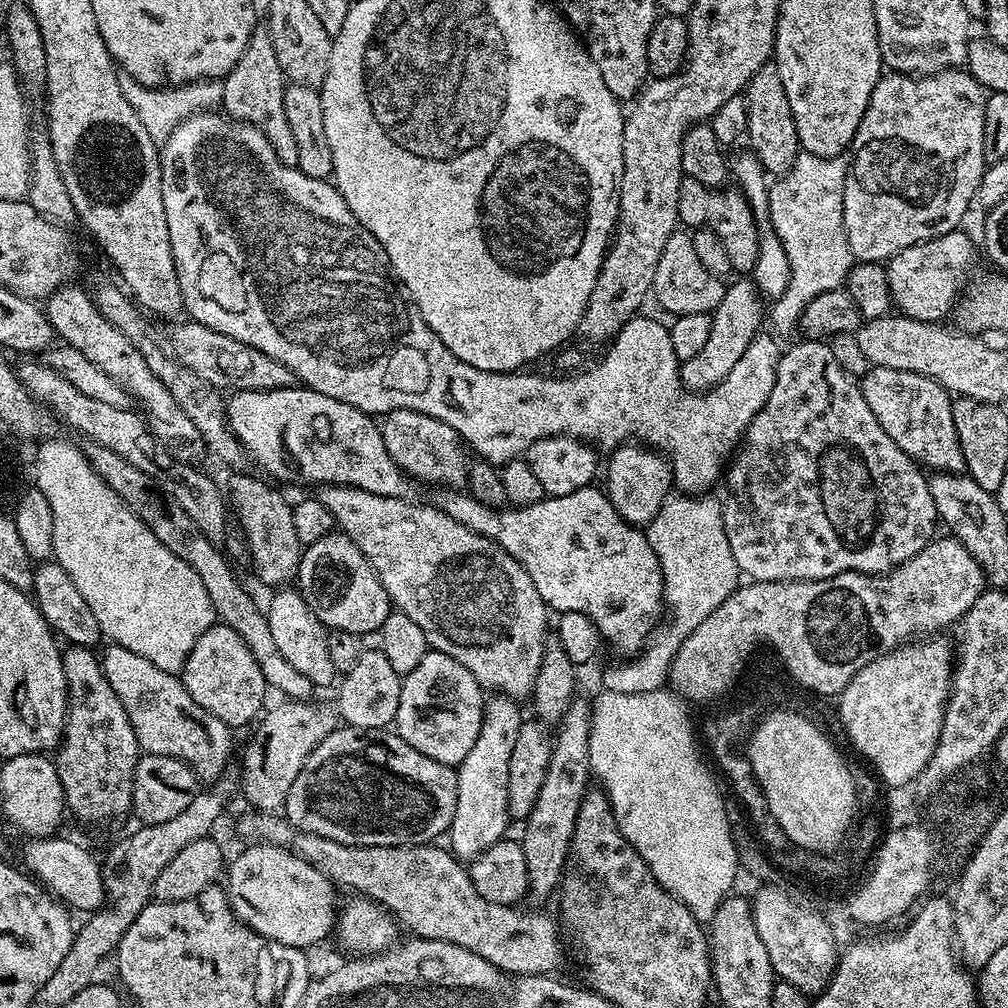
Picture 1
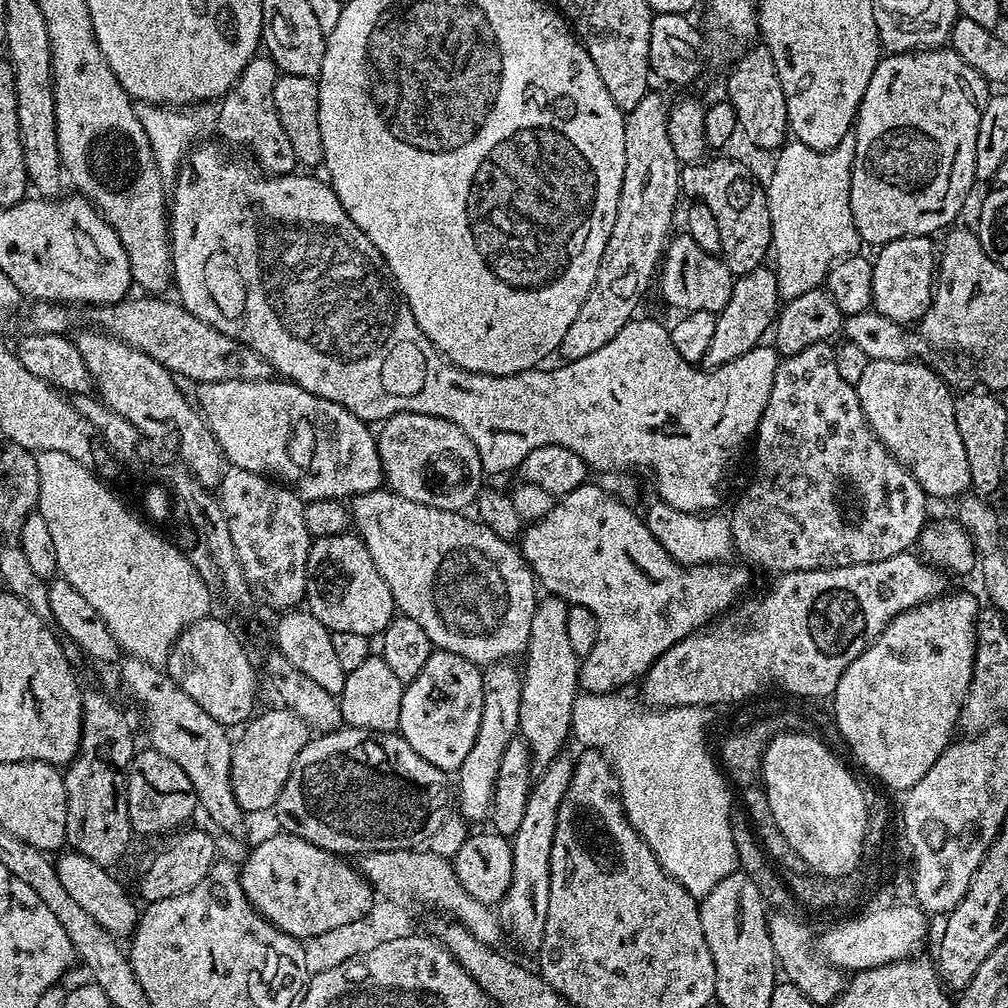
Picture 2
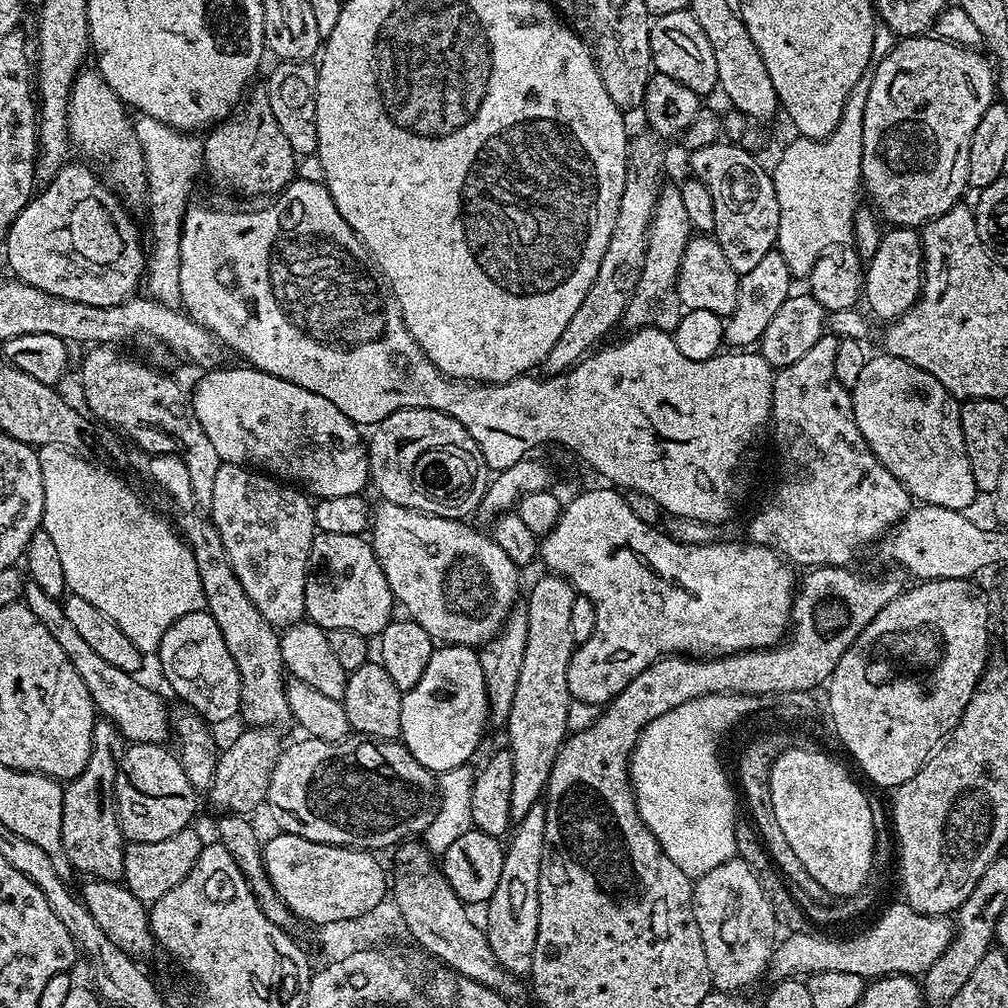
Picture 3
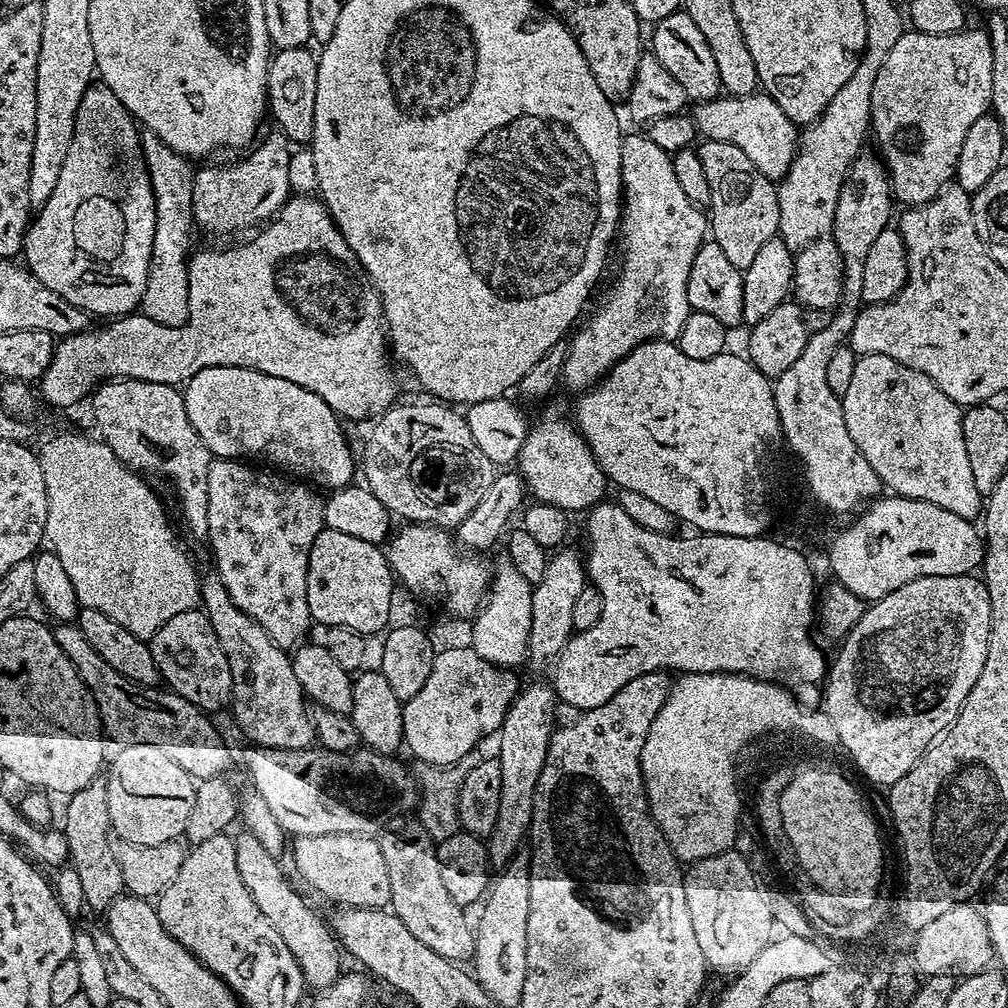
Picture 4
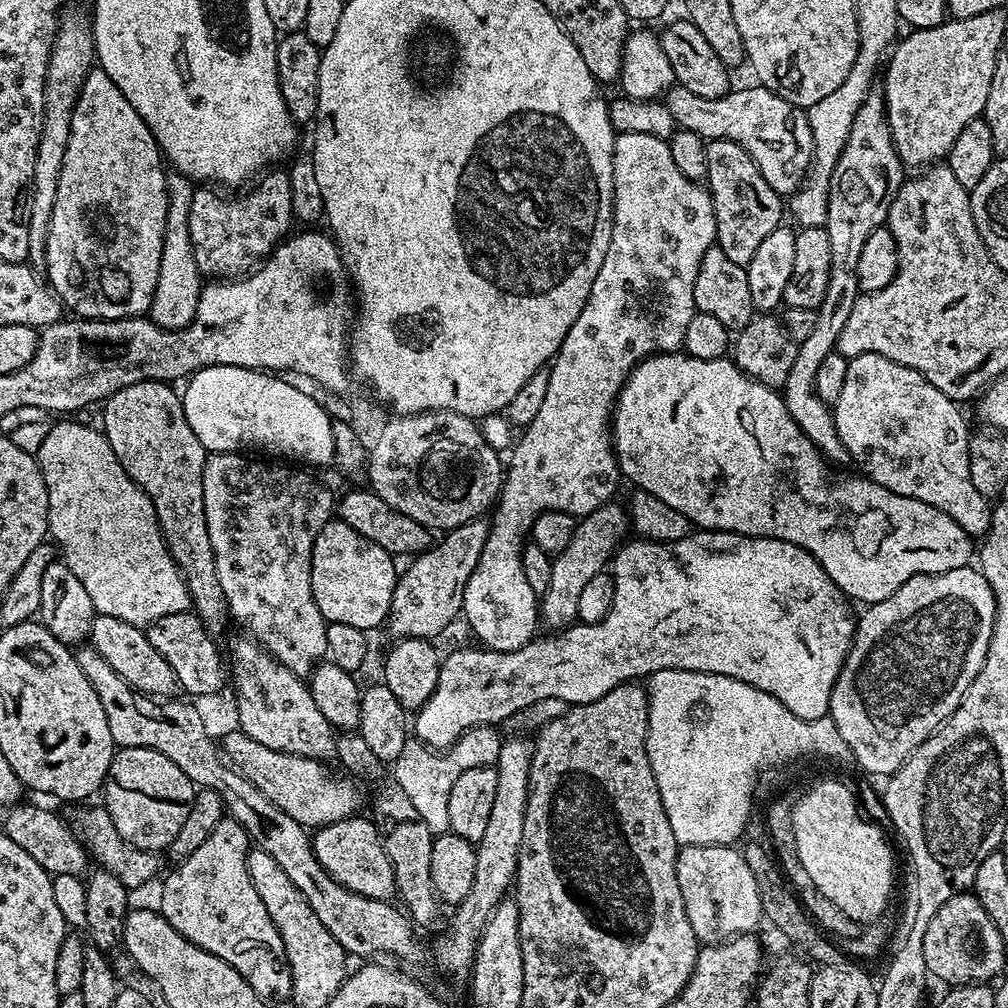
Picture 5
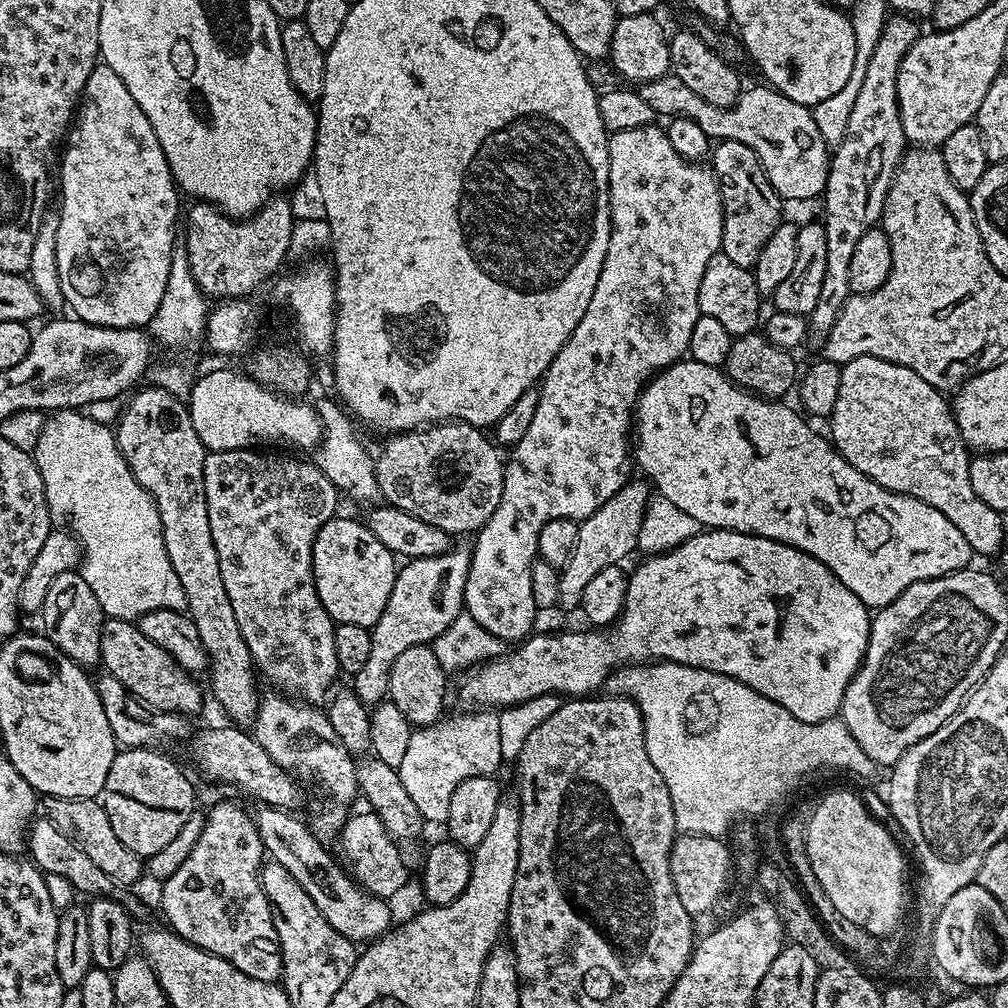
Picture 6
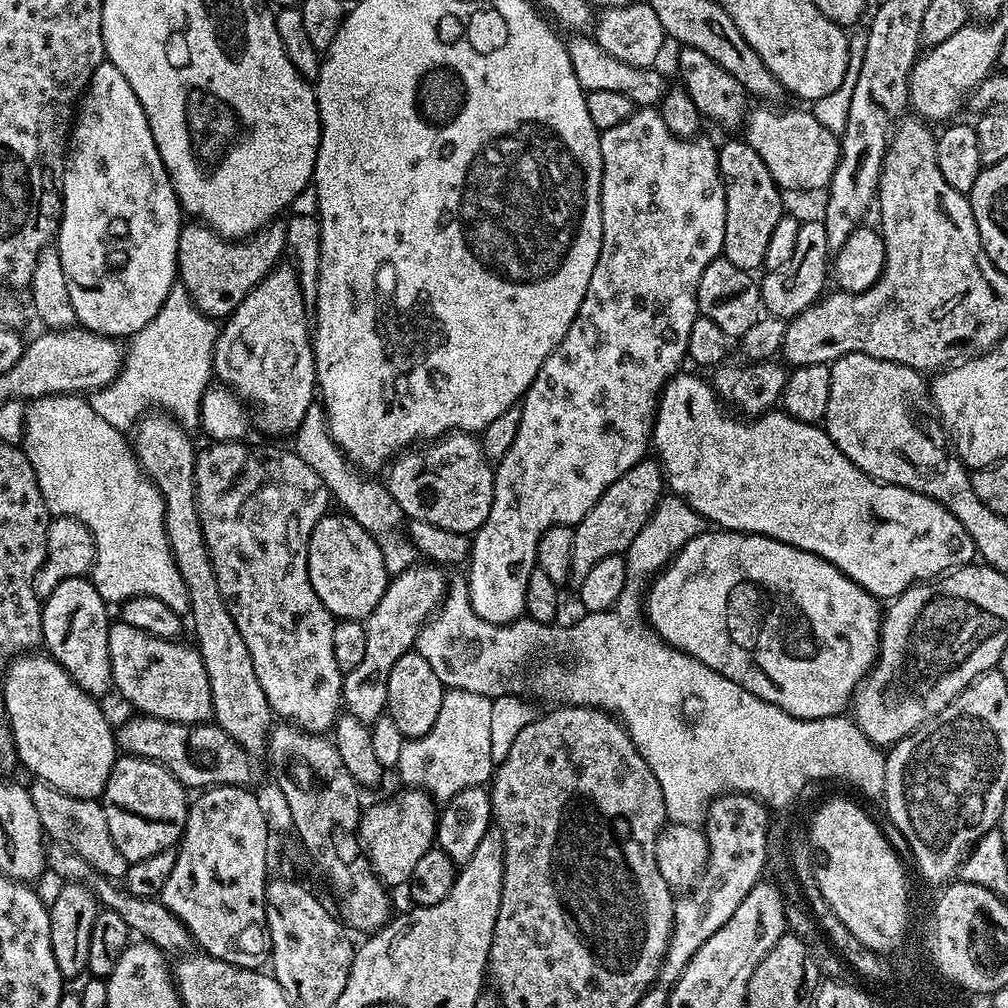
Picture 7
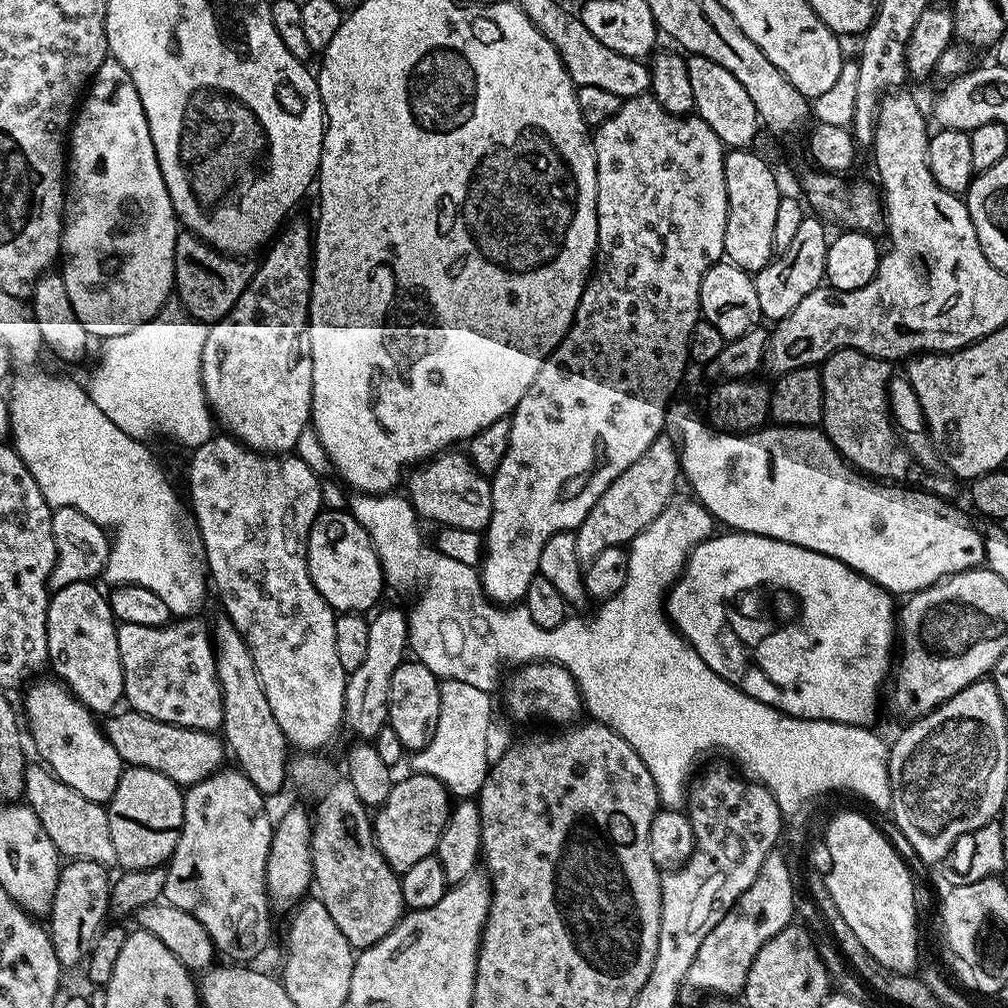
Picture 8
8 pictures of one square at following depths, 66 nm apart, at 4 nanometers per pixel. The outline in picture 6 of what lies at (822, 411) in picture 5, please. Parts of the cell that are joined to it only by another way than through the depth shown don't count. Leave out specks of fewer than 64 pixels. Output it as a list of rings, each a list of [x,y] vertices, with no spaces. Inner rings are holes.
[[[901,14],[889,15],[882,26],[882,38],[874,46],[874,54],[866,65],[866,78],[858,89],[858,99],[850,110],[850,119],[846,121],[846,134],[842,142],[835,145],[828,165],[828,181],[824,187],[822,203],[825,216],[822,223],[826,230],[826,278],[822,278],[822,287],[818,302],[810,313],[810,334],[818,342],[828,336],[830,326],[838,322],[842,306],[846,306],[850,290],[850,257],[854,246],[862,242],[862,234],[881,223],[884,203],[896,176],[896,167],[900,157],[906,151],[906,141],[902,130],[902,120],[898,110],[898,66],[906,58],[906,50],[914,46],[918,29],[915,19]]]

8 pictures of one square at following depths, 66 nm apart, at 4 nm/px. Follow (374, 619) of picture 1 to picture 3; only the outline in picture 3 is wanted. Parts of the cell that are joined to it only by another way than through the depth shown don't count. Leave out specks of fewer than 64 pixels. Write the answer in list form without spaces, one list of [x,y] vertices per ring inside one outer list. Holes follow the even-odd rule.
[[[317,531],[308,559],[307,619],[325,630],[350,630],[376,638],[393,619],[392,608],[394,597],[371,543],[364,536]]]

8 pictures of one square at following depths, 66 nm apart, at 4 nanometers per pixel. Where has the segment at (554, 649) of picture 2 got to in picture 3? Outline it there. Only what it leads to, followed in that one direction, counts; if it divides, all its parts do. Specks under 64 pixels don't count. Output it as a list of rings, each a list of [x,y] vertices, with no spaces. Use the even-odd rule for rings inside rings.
[[[544,574],[541,580],[533,582],[532,589],[528,592],[528,604],[526,603],[524,608],[526,654],[522,654],[522,674],[518,674],[518,690],[514,690],[514,706],[510,706],[506,725],[506,731],[508,731],[506,748],[512,754],[514,766],[514,783],[510,786],[510,814],[516,822],[526,818],[526,814],[530,814],[532,807],[541,803],[548,786],[550,770],[570,732],[568,715],[572,712],[574,701],[568,692],[566,674],[570,670],[572,654],[578,647],[574,633],[570,631],[570,614],[576,595],[578,595],[577,589],[571,582],[555,574]]]

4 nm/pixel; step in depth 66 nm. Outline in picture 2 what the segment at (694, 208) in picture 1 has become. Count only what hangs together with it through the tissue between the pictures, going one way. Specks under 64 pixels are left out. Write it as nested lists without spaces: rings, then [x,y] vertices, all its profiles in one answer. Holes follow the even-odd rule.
[[[705,159],[698,164],[686,164],[680,170],[680,190],[685,197],[695,198],[714,214],[721,234],[722,257],[733,277],[750,274],[769,259],[772,246],[772,223],[768,209],[768,194],[763,183],[752,177],[752,172],[736,160]]]

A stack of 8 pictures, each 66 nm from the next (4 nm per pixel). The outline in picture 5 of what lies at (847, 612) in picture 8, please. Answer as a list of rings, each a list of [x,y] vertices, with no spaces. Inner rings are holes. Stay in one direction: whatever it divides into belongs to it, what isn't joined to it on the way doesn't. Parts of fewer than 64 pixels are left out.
[[[696,530],[686,538],[667,542],[632,538],[621,543],[616,549],[616,555],[610,561],[610,575],[614,582],[614,606],[610,606],[610,614],[606,614],[602,622],[597,624],[577,622],[555,634],[544,634],[548,636],[541,635],[539,638],[534,638],[517,652],[494,652],[483,646],[475,646],[476,648],[460,648],[449,656],[445,655],[440,661],[438,686],[434,686],[434,694],[430,694],[428,701],[415,713],[415,739],[431,749],[448,750],[461,735],[472,728],[500,726],[503,720],[508,720],[518,712],[524,712],[527,708],[542,703],[543,700],[561,700],[564,706],[589,704],[602,698],[602,694],[610,694],[610,690],[614,690],[620,684],[639,681],[641,678],[654,675],[658,670],[667,668],[709,672],[719,676],[738,678],[738,682],[746,682],[778,698],[778,702],[782,702],[782,706],[786,706],[790,714],[798,714],[798,718],[803,720],[821,720],[823,716],[829,715],[828,703],[832,697],[834,682],[842,670],[844,659],[848,656],[857,621],[854,616],[852,620],[853,605],[840,591],[840,587],[826,574],[826,570],[822,570],[819,562],[805,548],[799,548],[785,540],[776,540],[773,536],[743,536],[737,532],[711,530]]]

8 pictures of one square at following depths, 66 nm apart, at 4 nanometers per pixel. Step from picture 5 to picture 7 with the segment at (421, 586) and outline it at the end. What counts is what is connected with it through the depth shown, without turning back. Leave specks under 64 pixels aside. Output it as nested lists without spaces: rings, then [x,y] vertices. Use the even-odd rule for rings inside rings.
[[[416,562],[402,573],[393,575],[388,581],[388,589],[382,594],[382,602],[374,606],[368,619],[363,621],[366,630],[366,655],[362,662],[354,666],[354,670],[344,673],[342,686],[342,704],[347,715],[358,718],[363,724],[371,725],[373,720],[385,715],[388,707],[386,686],[390,682],[390,670],[394,670],[394,662],[402,658],[402,654],[413,651],[420,629],[432,619],[437,608],[444,603],[444,596],[448,593],[449,577],[444,577],[445,569],[431,562]]]

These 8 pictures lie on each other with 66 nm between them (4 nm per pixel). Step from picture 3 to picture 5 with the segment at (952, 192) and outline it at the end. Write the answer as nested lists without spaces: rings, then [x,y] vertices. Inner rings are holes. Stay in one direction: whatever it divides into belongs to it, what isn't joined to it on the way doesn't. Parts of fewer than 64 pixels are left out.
[[[997,10],[974,14],[974,18],[948,18],[933,28],[909,31],[909,36],[891,49],[882,72],[882,91],[890,134],[905,169],[924,170],[939,165],[966,122],[983,113],[996,58],[1002,52],[1004,15]]]

